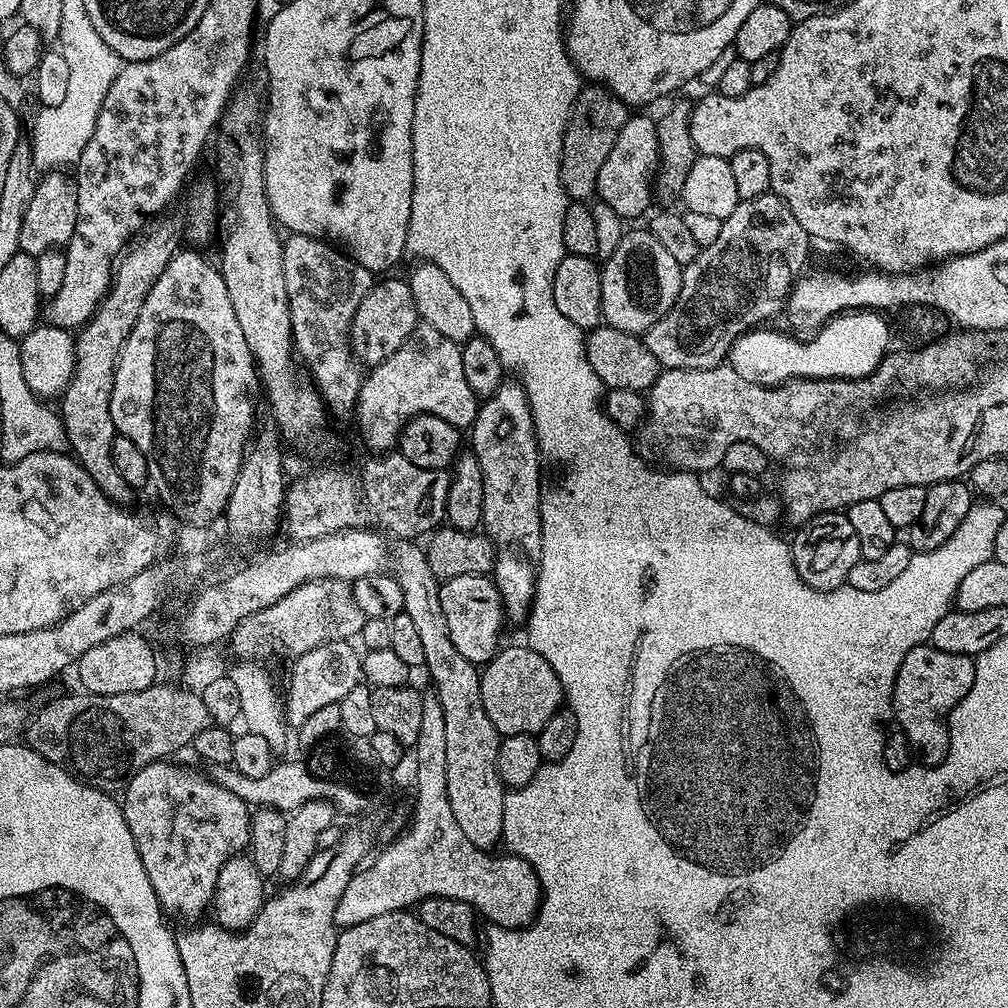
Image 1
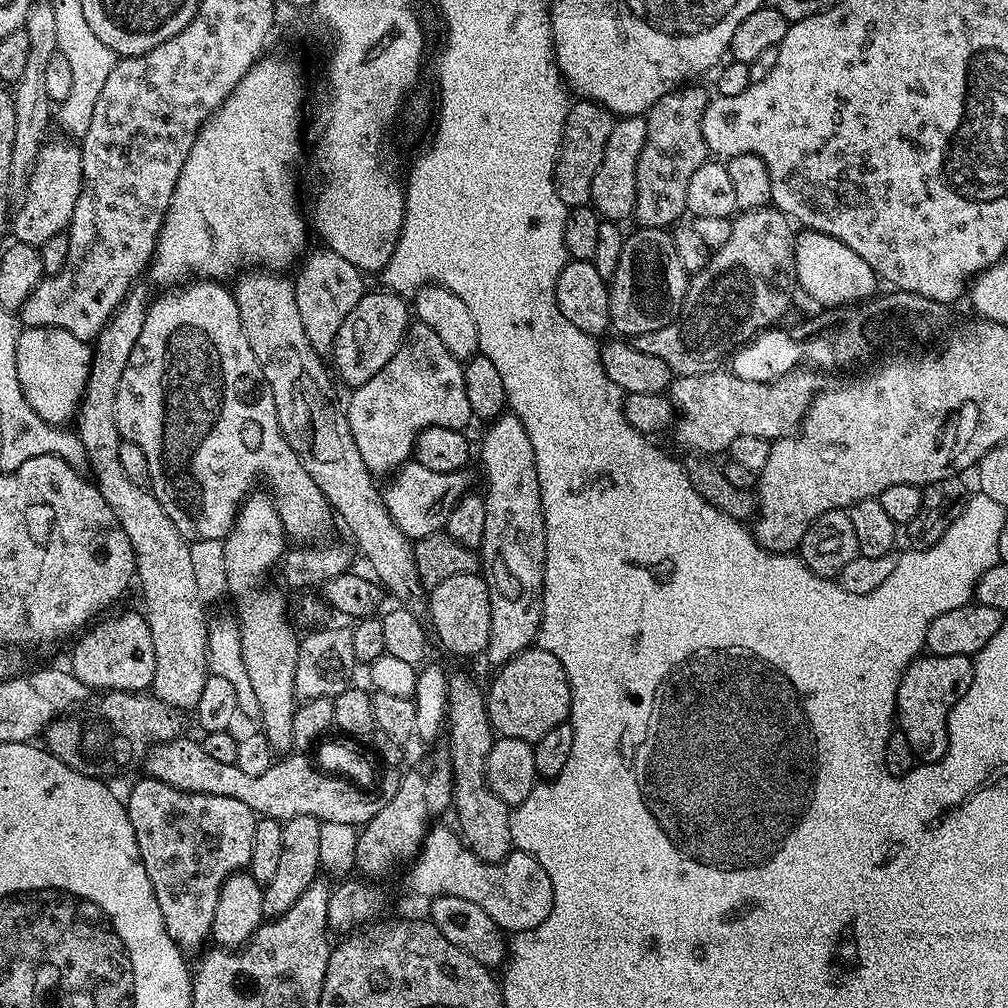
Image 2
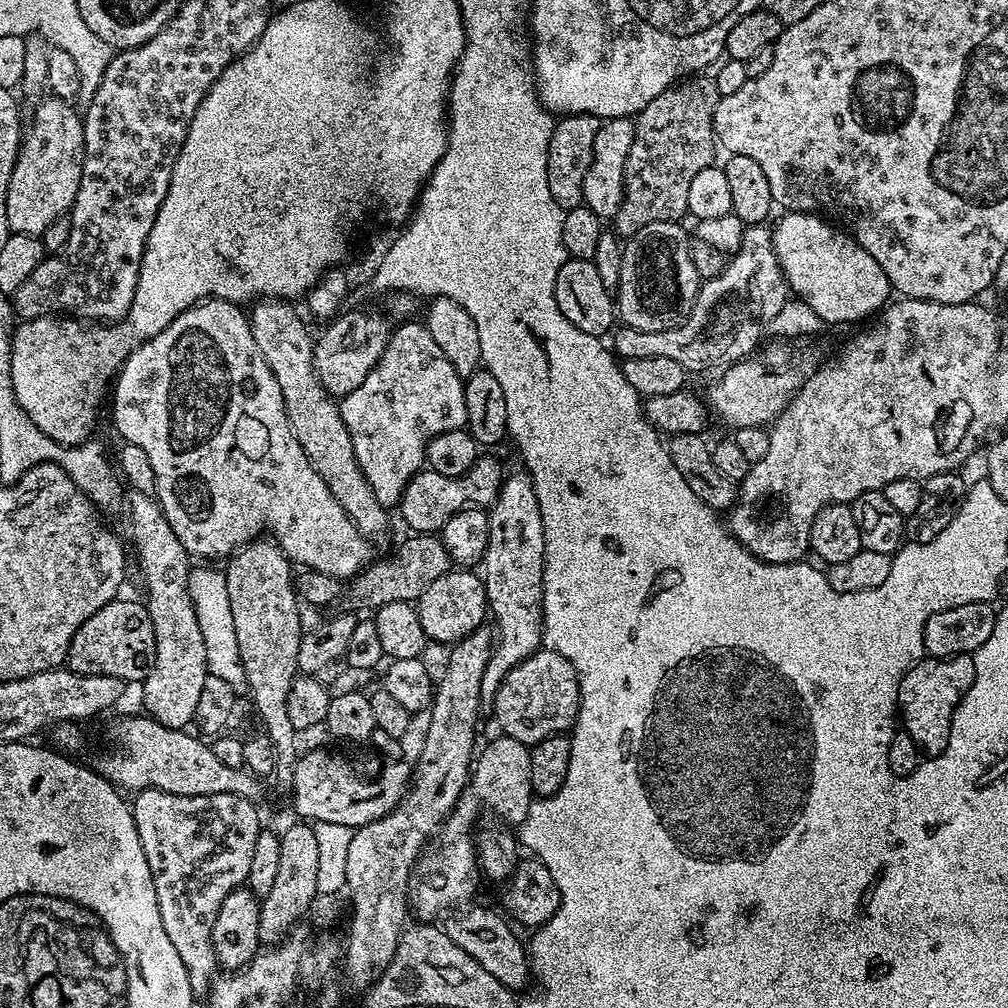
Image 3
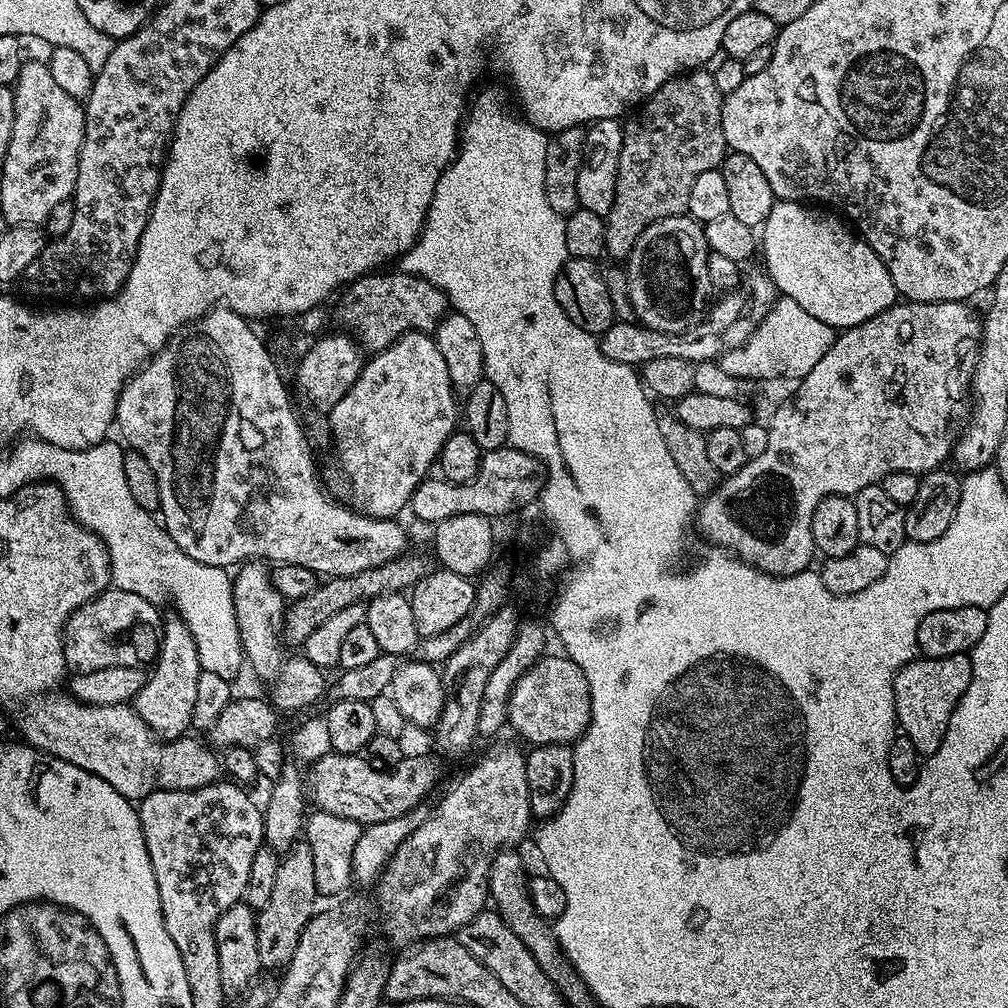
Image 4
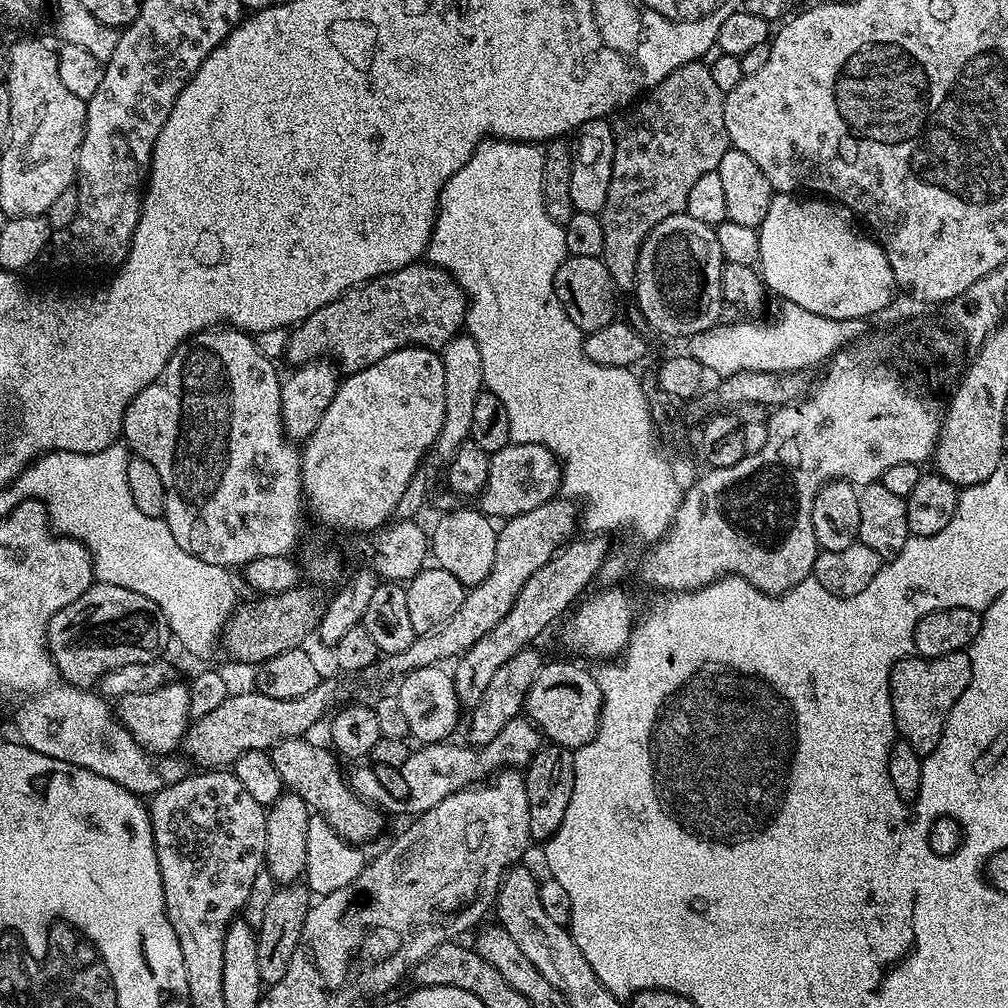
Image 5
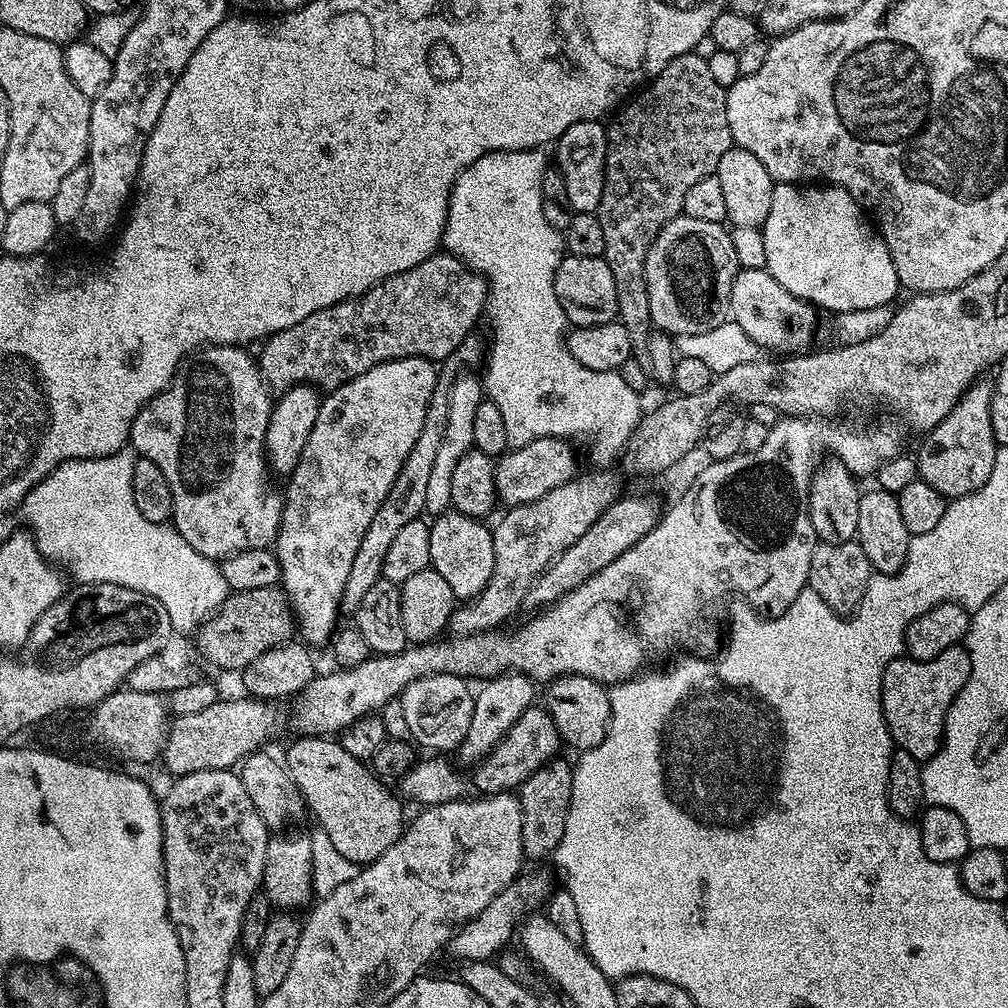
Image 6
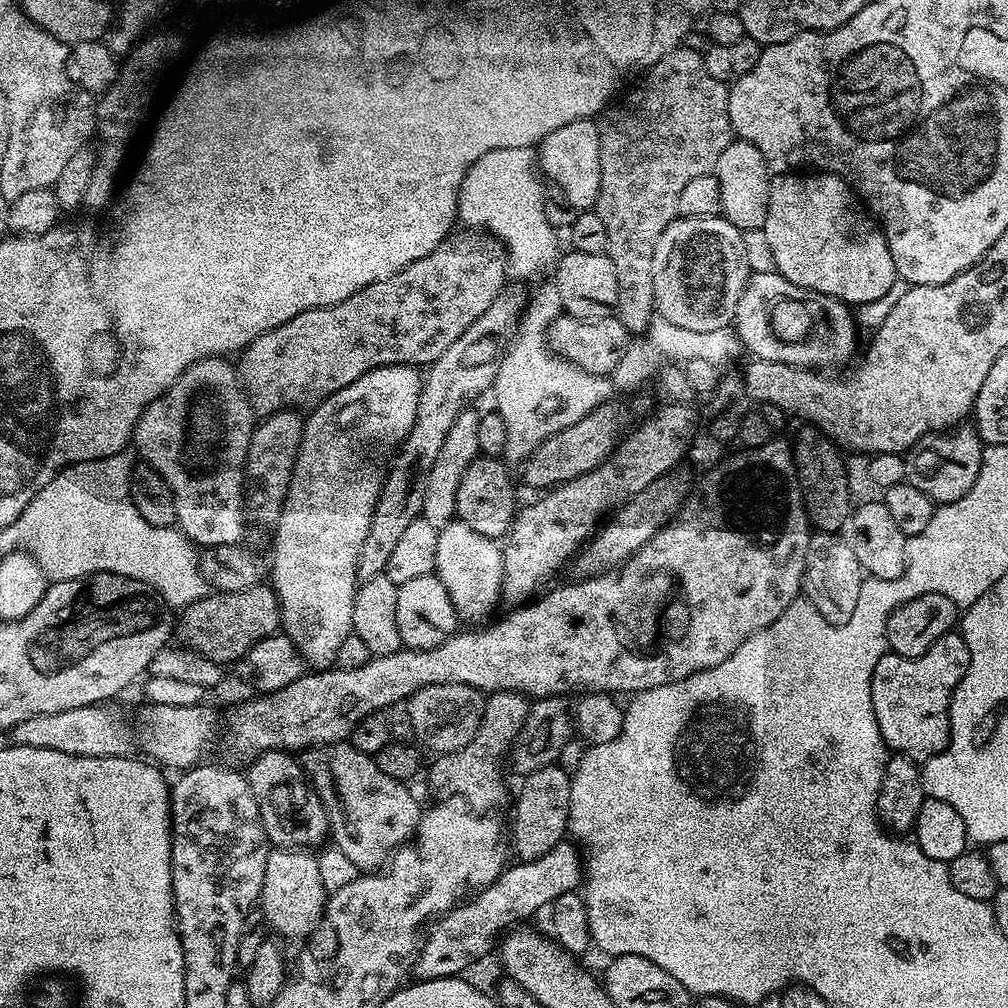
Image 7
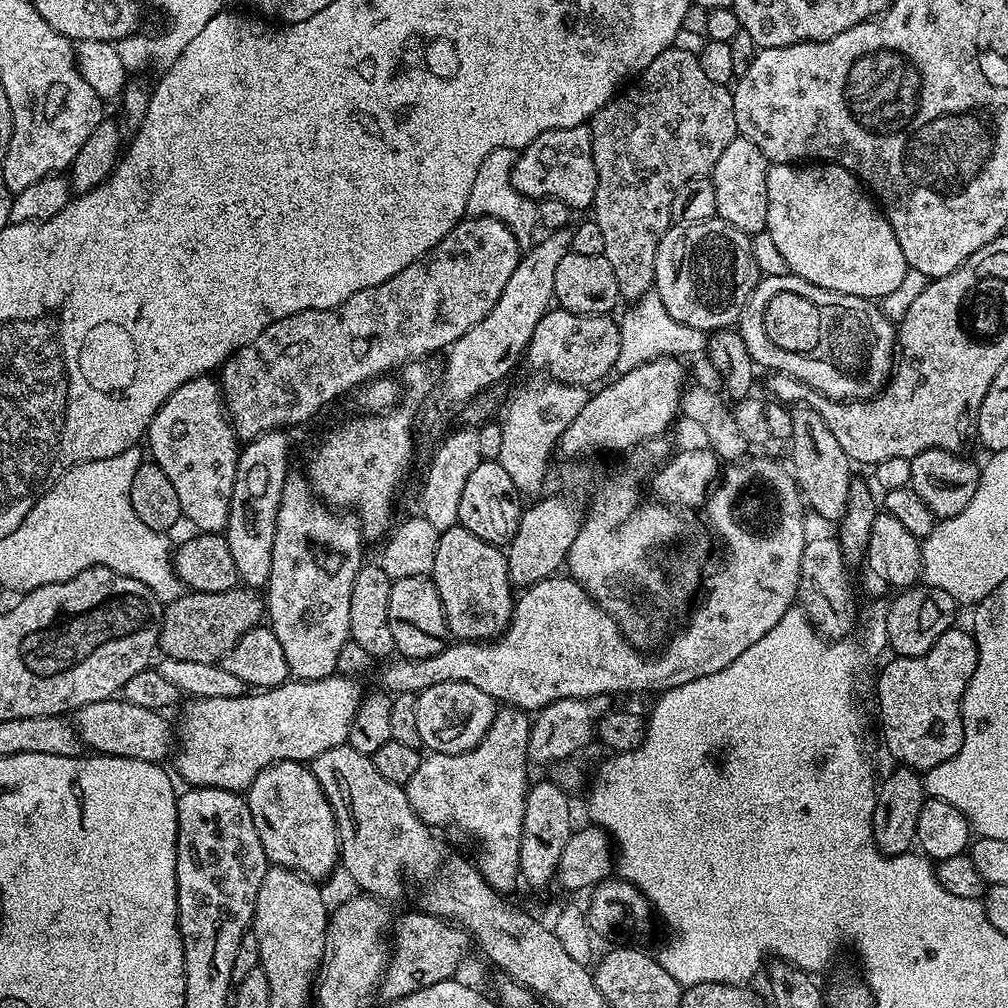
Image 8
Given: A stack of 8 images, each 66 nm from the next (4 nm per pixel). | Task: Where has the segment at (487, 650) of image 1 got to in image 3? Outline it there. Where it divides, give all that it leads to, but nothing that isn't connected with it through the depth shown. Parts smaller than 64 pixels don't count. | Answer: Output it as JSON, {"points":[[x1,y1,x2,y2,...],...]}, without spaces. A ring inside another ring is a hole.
{"points":[[453,570,442,574,442,578,434,578,430,586,415,601,418,619,422,621,422,630,428,635,429,641,445,646,457,644,476,628,485,623,489,615,488,595,484,592,484,582,472,570]]}

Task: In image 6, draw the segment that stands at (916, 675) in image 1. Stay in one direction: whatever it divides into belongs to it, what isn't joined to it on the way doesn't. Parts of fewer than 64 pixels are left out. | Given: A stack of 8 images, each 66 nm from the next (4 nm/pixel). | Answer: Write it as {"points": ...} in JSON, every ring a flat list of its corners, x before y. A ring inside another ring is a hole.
{"points":[[953,646,942,650,929,660,897,658,886,666,882,674,882,710,886,718,892,743,899,751,909,752,914,759,927,762,940,749,946,731,948,712,956,702,956,695,969,687,972,679,972,663,967,647]]}

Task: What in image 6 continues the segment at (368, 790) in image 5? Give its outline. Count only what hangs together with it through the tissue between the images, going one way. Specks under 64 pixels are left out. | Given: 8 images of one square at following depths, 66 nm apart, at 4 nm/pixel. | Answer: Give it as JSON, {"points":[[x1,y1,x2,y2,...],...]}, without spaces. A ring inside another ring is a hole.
{"points":[[533,706,506,730,506,734,494,746,494,750,483,760,479,761,471,769,472,776,468,772,456,772,454,765,440,754,429,755,429,760,417,759,415,766,409,770,405,776,399,777,398,792,401,797,413,800,419,806,431,806,433,804,445,804,451,800,459,800,467,797,472,788,472,784,477,788,477,793,491,794,493,792,512,792,519,789,521,784,534,774,548,760,557,759,556,752,562,748,562,741,558,730,554,726,554,718,550,718,548,709,543,706]]}

